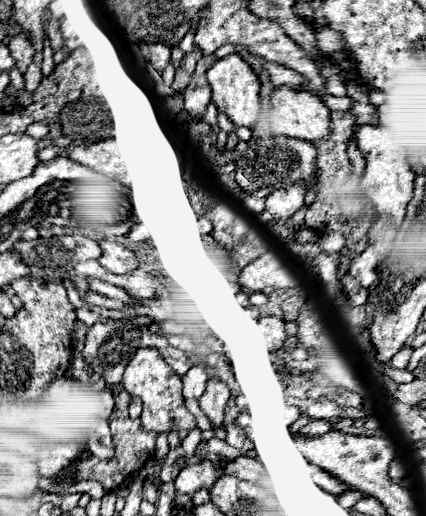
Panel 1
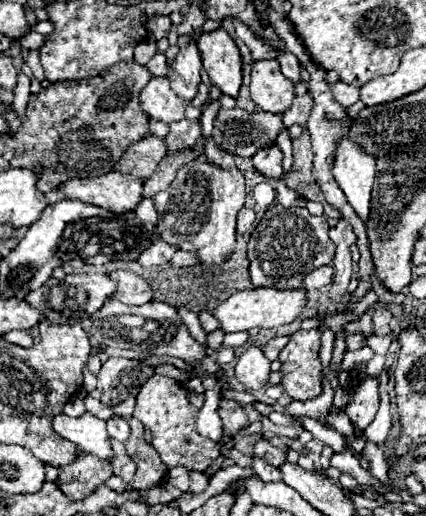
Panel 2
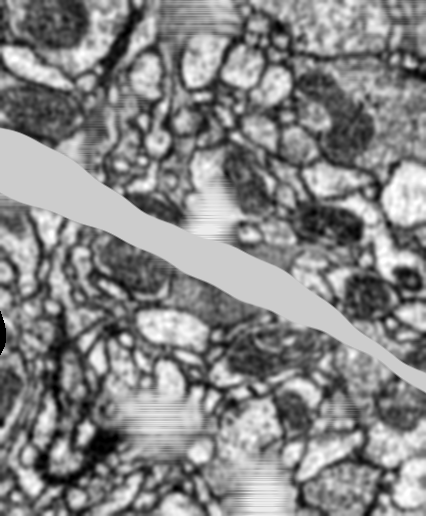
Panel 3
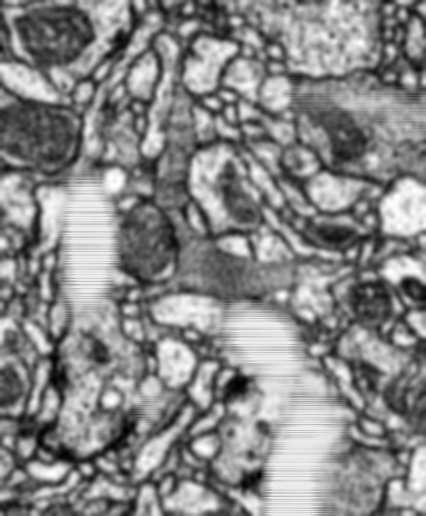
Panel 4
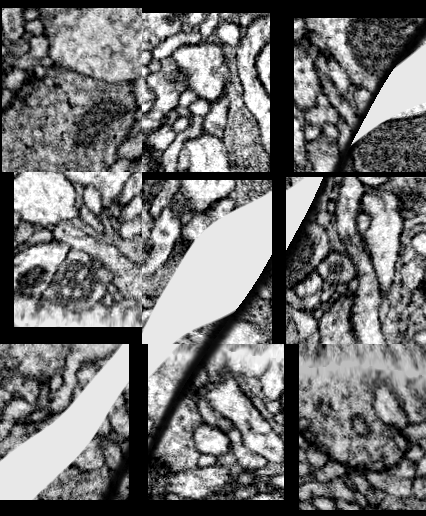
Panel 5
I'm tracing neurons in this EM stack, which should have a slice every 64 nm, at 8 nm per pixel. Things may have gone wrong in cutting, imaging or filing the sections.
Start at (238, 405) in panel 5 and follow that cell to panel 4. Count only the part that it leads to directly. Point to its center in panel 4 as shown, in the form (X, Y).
(153, 453)

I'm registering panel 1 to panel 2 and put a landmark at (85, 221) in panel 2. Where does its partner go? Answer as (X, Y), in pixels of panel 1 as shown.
(64, 182)

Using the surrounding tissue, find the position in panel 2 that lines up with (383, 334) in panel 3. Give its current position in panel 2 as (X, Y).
(43, 340)

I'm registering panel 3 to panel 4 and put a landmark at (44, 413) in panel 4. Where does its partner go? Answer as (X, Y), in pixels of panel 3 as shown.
(35, 433)

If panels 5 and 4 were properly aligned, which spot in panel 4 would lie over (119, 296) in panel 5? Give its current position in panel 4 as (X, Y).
(335, 313)

